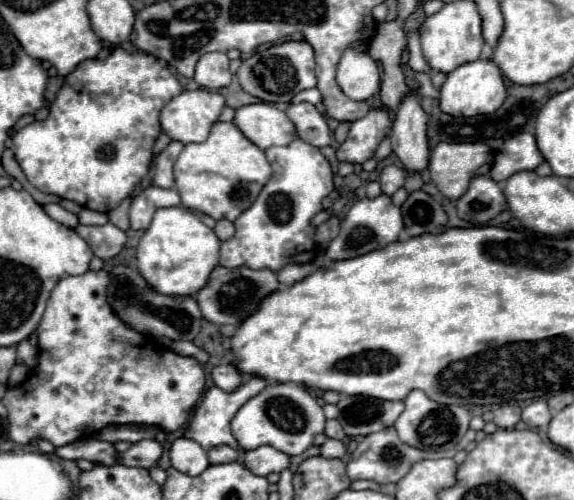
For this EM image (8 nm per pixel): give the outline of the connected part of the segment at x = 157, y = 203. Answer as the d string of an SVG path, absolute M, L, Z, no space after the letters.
M147 186L131 202L131 210L129 210L131 228L145 230L151 224L151 218L159 208L171 208L171 206L179 206L179 204L181 202L179 202L177 190L173 190L173 188L163 190L157 186Z

